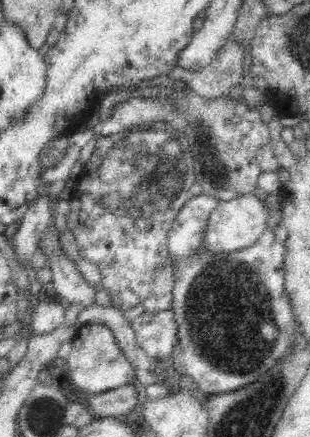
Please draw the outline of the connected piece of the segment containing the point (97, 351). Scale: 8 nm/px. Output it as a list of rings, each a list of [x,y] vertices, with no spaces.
[[[101,324],[81,326],[73,338],[73,343],[72,350],[65,359],[65,371],[78,393],[83,391],[97,394],[135,383],[133,365],[117,346],[109,327]]]

